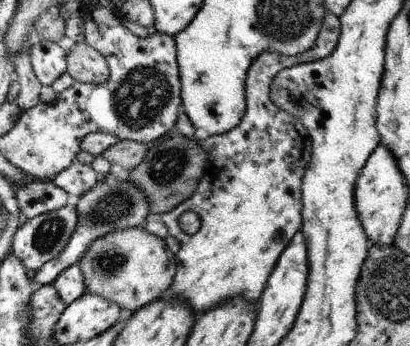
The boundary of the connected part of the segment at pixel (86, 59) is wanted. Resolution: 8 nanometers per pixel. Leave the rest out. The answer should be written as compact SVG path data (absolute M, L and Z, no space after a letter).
M74 44L67 52L67 71L75 82L98 85L109 80L108 61L92 45Z

